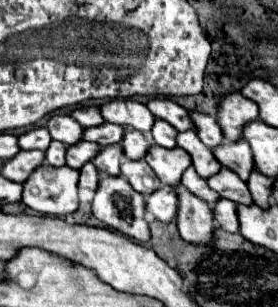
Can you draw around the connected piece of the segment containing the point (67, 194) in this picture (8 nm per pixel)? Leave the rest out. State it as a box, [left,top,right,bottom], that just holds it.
[22,165,78,217]

